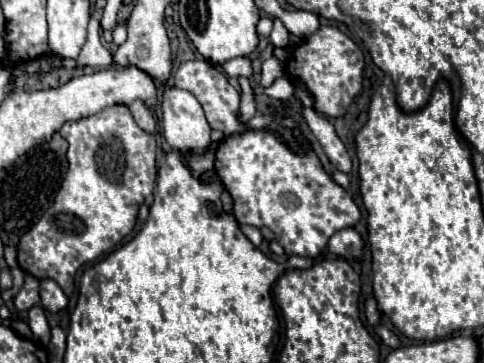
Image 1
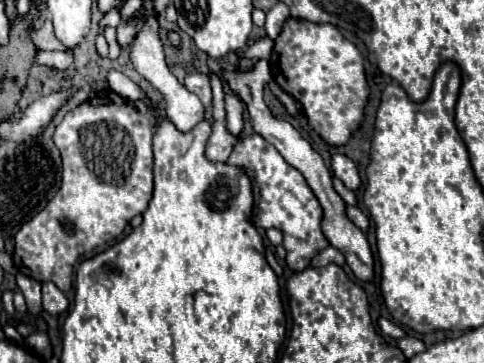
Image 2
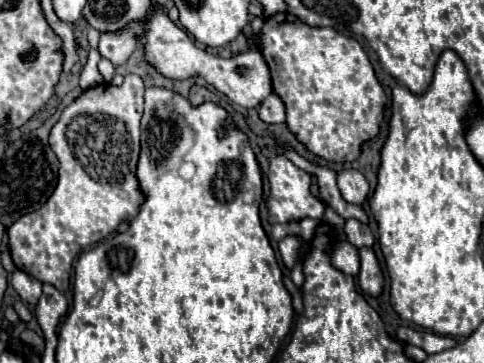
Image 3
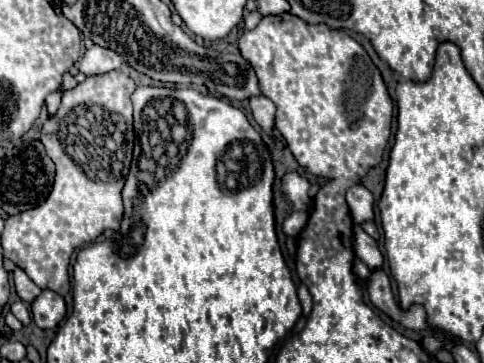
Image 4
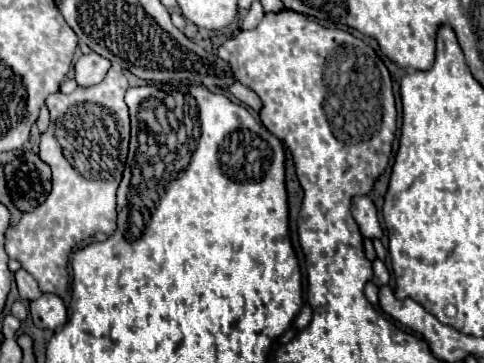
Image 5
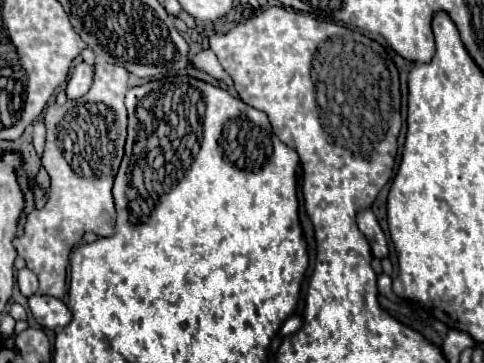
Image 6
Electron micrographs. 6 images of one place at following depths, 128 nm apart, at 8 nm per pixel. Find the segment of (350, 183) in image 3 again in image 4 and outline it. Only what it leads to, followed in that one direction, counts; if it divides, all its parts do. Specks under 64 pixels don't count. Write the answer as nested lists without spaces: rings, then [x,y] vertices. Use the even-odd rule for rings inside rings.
[[[356,184],[356,186],[348,188],[346,202],[348,202],[348,208],[350,208],[352,220],[356,224],[362,224],[364,220],[372,220],[374,218],[374,212],[372,212],[372,208],[374,208],[372,192],[368,188],[364,188],[362,184]]]

